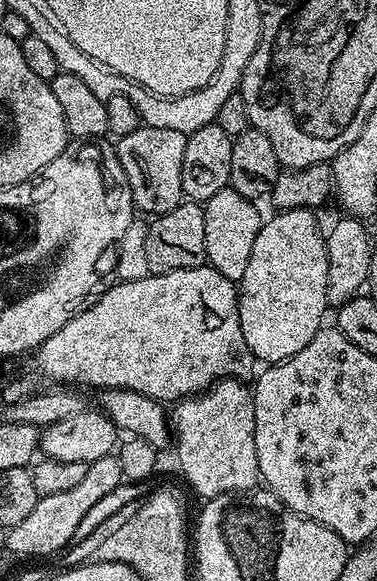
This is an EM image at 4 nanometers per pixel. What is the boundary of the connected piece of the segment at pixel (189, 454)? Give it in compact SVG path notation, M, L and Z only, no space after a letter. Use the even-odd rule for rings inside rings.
M220 380L197 396L177 401L173 408L172 448L174 444L187 482L202 498L225 492L241 494L259 483L254 393L243 381Z

